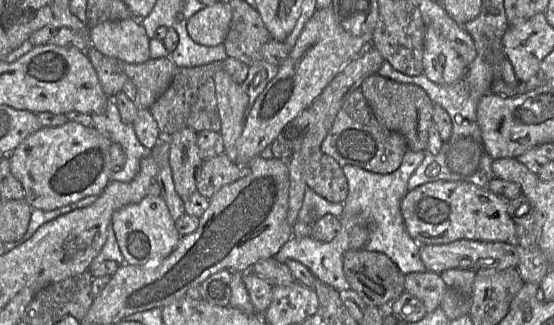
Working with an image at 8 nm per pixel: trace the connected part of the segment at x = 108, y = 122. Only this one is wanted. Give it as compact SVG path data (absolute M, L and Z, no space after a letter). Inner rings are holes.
M110 98L103 114L91 114L93 127L112 143L119 144L126 155L123 168L112 173L110 181L130 182L140 170L141 160L151 155L148 149L138 140L133 124L124 123L113 98Z

